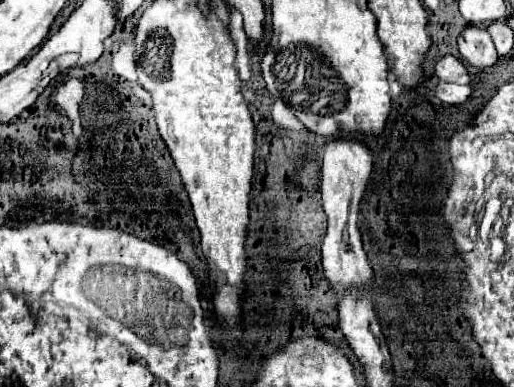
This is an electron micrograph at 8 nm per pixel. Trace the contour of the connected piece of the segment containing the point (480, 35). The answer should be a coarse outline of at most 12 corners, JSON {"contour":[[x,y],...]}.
{"contour":[[467,27],[457,47],[473,67],[497,61],[495,45],[481,27]]}

